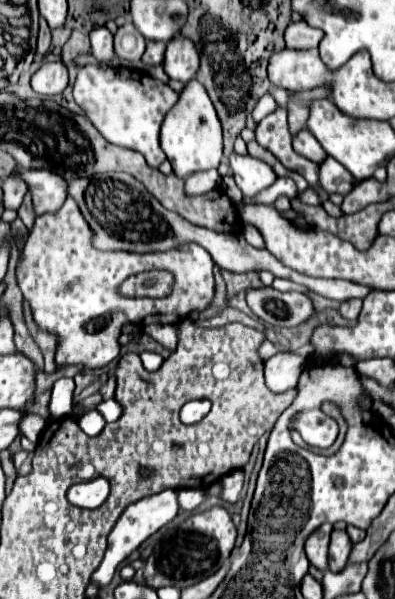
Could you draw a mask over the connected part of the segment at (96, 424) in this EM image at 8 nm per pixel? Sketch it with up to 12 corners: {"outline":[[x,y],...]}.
{"outline":[[96,409],[80,417],[80,427],[90,437],[104,429],[106,421]]}

